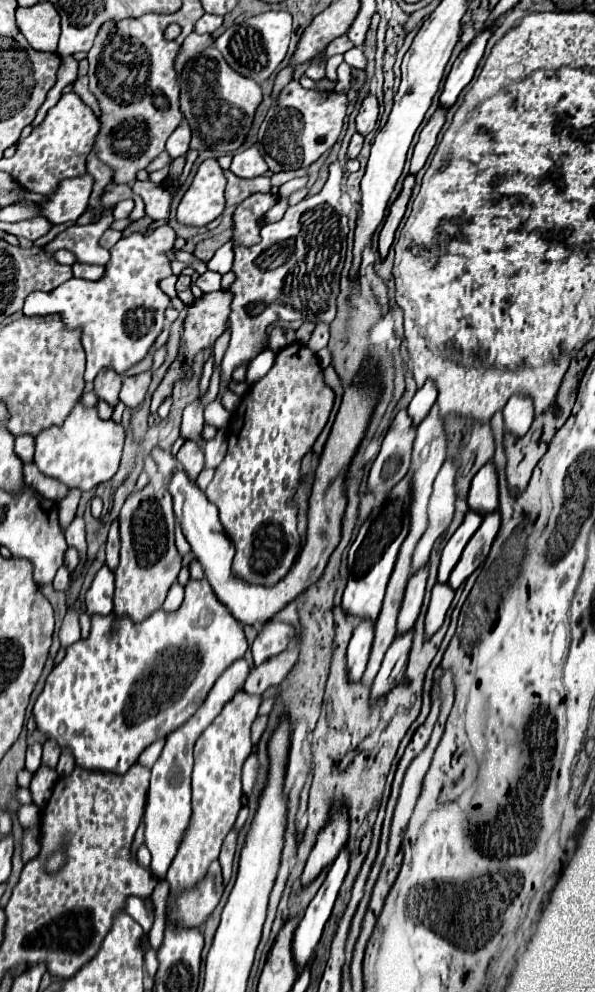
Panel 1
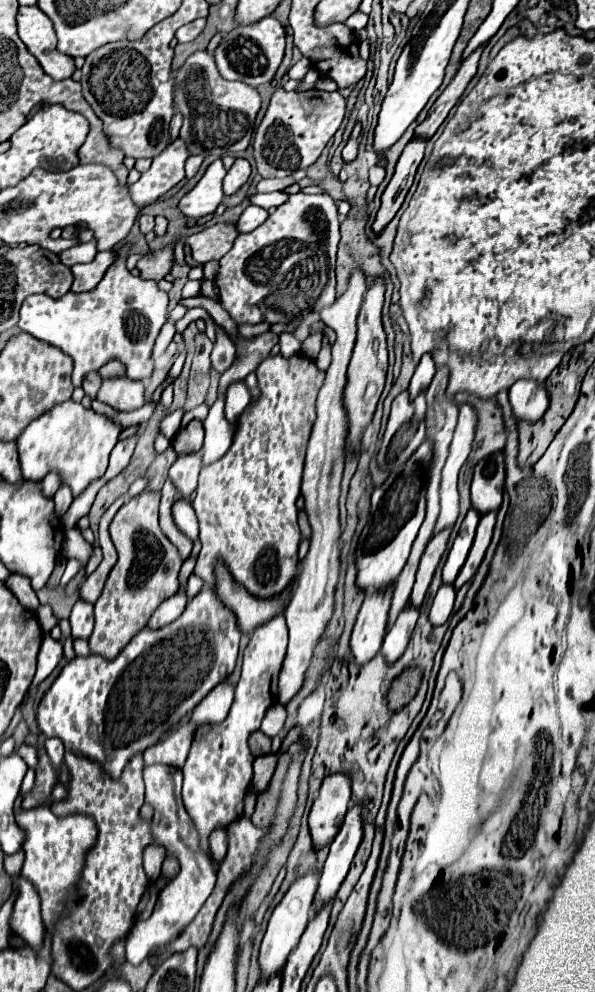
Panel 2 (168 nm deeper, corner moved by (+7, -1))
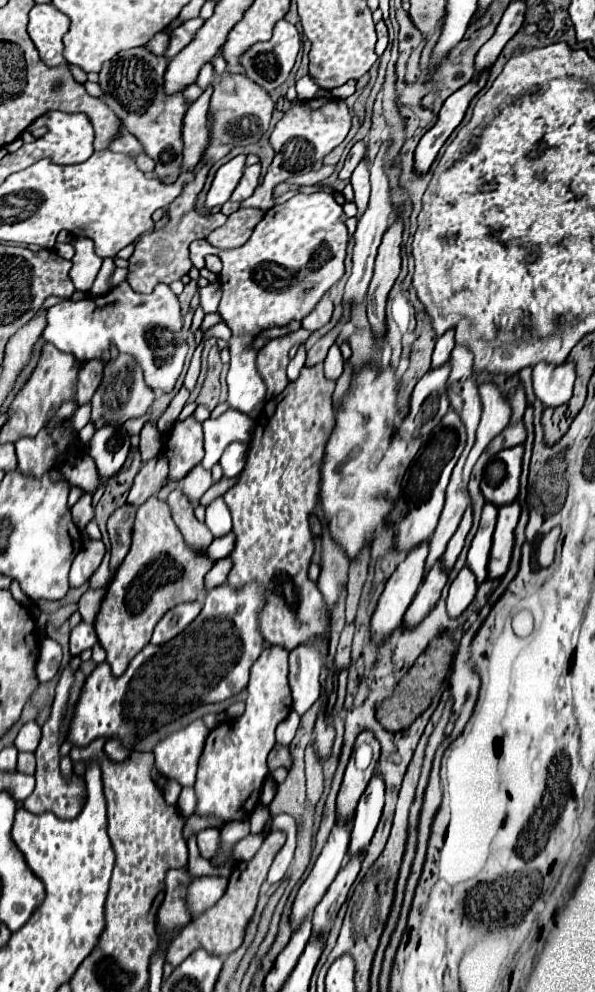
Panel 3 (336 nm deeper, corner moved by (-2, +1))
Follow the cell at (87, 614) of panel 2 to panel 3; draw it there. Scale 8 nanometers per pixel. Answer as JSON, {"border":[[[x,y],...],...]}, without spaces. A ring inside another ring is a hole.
{"border":[[[81,622],[71,630],[71,638],[69,638],[71,656],[79,656],[83,650],[89,650],[93,644],[97,644],[97,634],[93,630],[93,624]]]}

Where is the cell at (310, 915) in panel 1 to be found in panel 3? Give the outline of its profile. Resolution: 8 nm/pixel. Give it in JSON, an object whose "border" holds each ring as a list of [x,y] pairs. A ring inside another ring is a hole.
{"border":[[[375,772],[369,786],[365,788],[365,792],[359,800],[357,812],[355,812],[351,844],[349,844],[349,856],[359,854],[361,850],[365,850],[365,846],[369,846],[369,842],[375,834],[375,828],[379,824],[379,818],[381,818],[383,794],[385,794],[385,782],[383,782],[381,774]]]}

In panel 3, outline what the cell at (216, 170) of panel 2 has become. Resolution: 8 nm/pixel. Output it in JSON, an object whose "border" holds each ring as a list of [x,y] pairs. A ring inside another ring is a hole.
{"border":[[[239,154],[239,156],[231,158],[227,164],[223,164],[223,166],[217,170],[215,180],[213,180],[213,184],[211,184],[211,190],[207,192],[207,200],[205,200],[207,208],[223,206],[223,204],[231,198],[235,186],[239,184],[239,180],[241,180],[241,176],[243,176],[245,158],[247,158],[245,154]]]}

